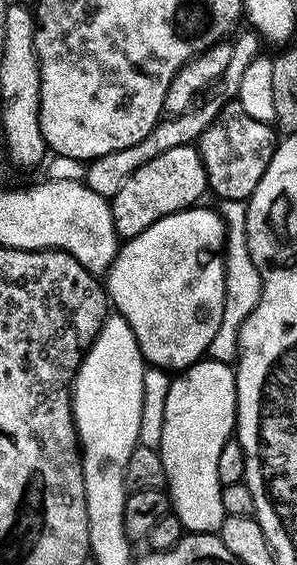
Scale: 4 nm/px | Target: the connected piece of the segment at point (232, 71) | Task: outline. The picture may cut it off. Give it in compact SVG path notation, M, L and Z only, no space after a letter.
M246 30L246 33L239 40L235 39L233 41L233 45L232 62L228 66L226 73L222 75L221 81L216 88L219 101L210 100L206 105L203 103L201 106L185 112L182 116L163 119L158 127L152 130L152 134L148 134L148 138L144 138L144 142L136 142L136 146L132 146L128 150L113 152L104 158L93 161L87 167L90 169L87 170L86 177L84 177L86 187L92 189L96 194L100 194L104 199L113 201L114 196L120 194L120 190L124 190L124 185L130 181L132 174L136 174L136 170L156 162L156 158L168 154L168 150L197 145L206 131L218 121L218 115L222 112L223 107L237 97L240 90L240 82L244 82L244 73L248 70L248 66L252 66L252 62L263 55L264 41L253 30Z

